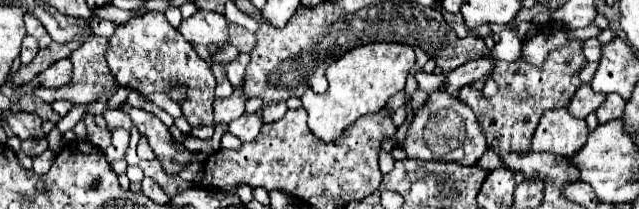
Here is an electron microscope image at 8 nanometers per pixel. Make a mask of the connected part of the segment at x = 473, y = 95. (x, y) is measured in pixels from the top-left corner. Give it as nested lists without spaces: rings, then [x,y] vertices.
[[[572,41],[566,47],[552,51],[544,67],[530,67],[522,63],[495,60],[492,79],[498,83],[498,93],[490,99],[482,95],[484,85],[478,85],[478,81],[464,85],[460,89],[458,99],[474,111],[490,147],[494,147],[498,153],[530,151],[530,139],[542,111],[554,107],[566,107],[574,97],[576,89],[582,85],[578,79],[578,71],[586,65],[586,59],[580,51],[580,45],[582,41]]]

